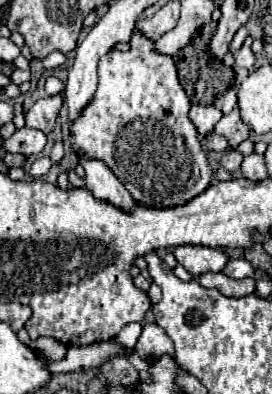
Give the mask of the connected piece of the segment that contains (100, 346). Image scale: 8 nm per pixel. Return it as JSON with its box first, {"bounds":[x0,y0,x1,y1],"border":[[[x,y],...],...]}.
{"bounds":[48,341,124,373],"border":[[[104,341],[104,343],[92,343],[86,347],[70,347],[66,357],[62,361],[50,361],[48,369],[52,373],[66,373],[66,371],[78,371],[78,369],[92,369],[100,367],[104,361],[108,361],[110,355],[124,355],[124,349],[120,343]]]}

